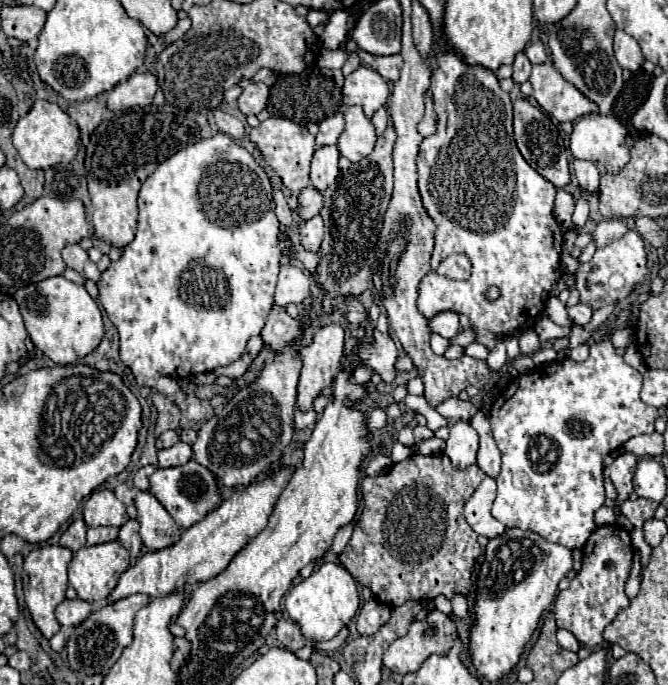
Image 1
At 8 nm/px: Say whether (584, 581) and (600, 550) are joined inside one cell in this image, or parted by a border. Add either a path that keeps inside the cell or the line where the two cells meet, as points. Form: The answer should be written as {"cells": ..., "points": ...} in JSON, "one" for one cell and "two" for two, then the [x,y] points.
{"cells":"one","points":[[593,569]]}

